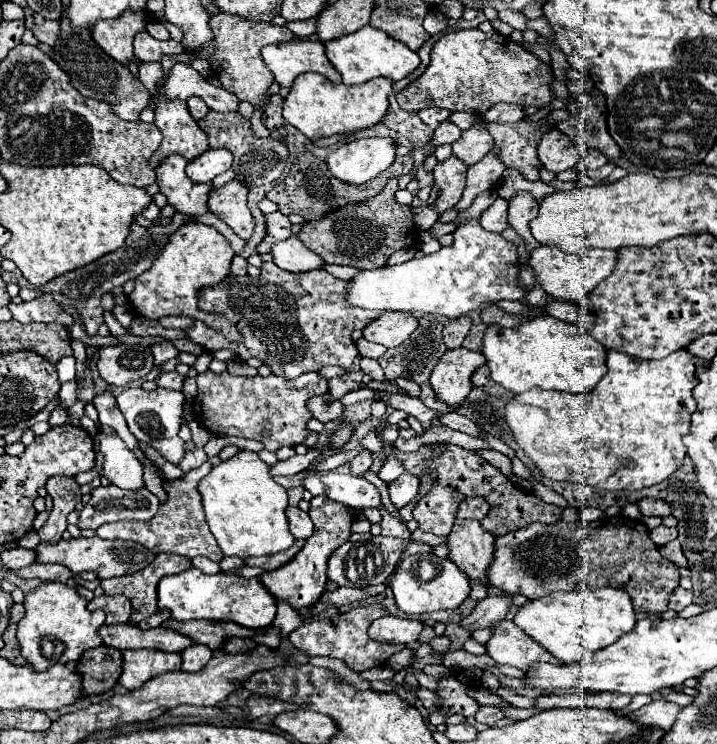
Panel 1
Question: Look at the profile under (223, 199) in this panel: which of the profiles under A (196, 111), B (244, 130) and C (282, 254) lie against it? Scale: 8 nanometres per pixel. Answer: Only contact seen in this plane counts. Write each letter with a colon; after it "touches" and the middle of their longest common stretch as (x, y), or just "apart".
A: apart
B: touches (241, 183)
C: apart

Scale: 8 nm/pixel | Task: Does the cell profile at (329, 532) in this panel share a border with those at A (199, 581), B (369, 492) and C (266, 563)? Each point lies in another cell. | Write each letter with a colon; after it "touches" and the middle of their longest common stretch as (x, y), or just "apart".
A: touches (267, 589)
B: touches (333, 500)
C: touches (289, 561)

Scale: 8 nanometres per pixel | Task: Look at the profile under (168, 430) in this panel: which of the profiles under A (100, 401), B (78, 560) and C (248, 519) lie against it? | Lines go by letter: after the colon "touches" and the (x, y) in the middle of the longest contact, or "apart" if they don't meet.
A: touches (125, 420)
B: apart
C: apart

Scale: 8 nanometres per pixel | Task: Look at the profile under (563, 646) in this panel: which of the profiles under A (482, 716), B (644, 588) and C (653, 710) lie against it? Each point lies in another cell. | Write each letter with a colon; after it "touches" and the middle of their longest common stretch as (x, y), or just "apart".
A: apart
B: touches (591, 589)
C: apart

